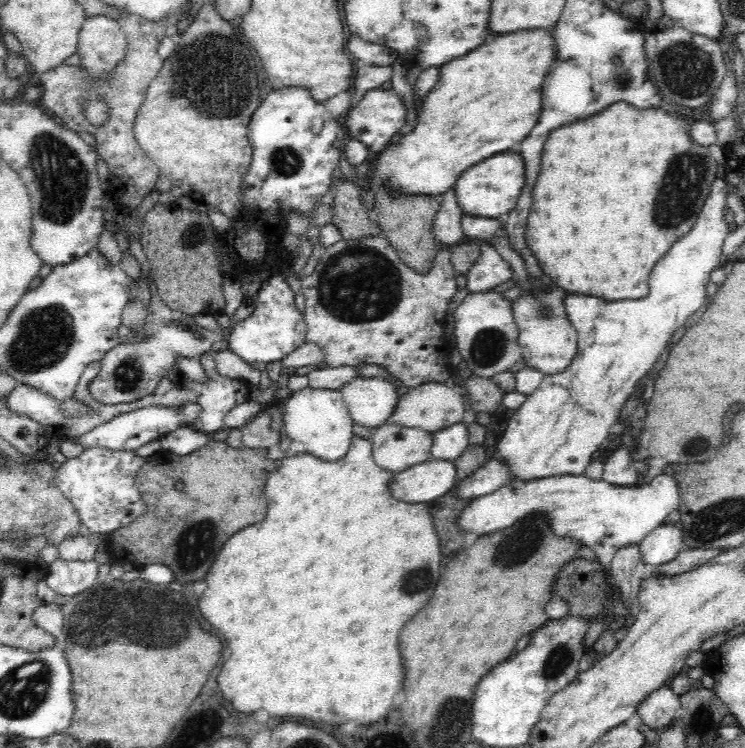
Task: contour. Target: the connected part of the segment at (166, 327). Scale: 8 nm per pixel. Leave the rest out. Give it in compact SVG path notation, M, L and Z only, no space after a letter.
M139 241L130 242L128 252L139 263L141 274L147 281L151 294L152 308L148 311L146 324L138 332L138 335L150 332L151 337L140 342L118 344L106 352L99 360L99 371L90 380L87 392L91 394L92 400L102 404L122 404L122 402L132 402L146 396L157 387L158 381L166 376L168 370L175 365L174 356L176 354L197 358L196 352L203 354L212 344L216 344L221 340L221 336L216 330L198 326L193 321L193 316L172 311L160 300L157 295L156 283L154 282L150 263Z

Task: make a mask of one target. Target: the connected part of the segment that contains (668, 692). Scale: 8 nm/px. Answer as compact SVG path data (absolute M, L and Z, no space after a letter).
M662 685L638 705L636 712L641 724L660 732L674 718L679 718L680 708L679 696L670 686Z

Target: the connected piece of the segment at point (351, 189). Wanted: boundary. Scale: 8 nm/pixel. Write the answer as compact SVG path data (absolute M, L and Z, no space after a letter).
M344 181L336 187L334 222L344 239L377 236L372 233L374 221L368 217L371 209L362 204L362 188L357 181Z

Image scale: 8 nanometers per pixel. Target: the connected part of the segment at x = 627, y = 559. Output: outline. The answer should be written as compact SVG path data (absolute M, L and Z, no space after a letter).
M638 546L622 548L611 563L611 575L622 592L628 609L623 625L630 629L639 613L639 589L642 580L648 575L649 568L639 554Z

